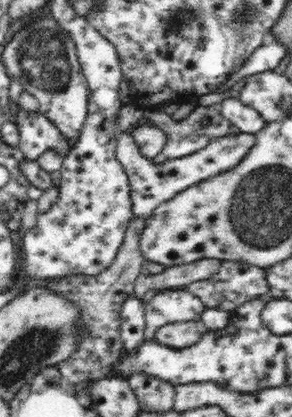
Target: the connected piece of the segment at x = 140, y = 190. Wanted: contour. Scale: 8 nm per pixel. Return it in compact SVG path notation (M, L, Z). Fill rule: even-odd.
M130 131L120 133L117 137L115 153L129 178L134 217L148 218L162 202L174 198L181 190L186 190L197 182L212 178L224 170L234 168L248 154L254 143L254 134L234 131L228 136L212 140L202 150L196 151L194 154L167 160L158 167L149 158L142 156Z

